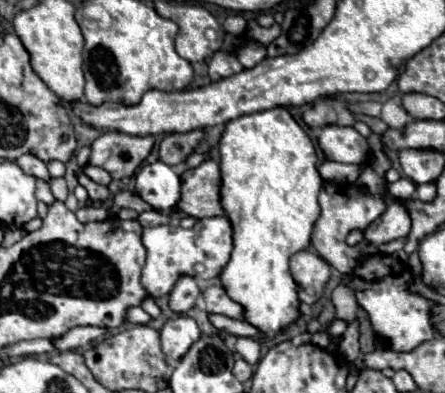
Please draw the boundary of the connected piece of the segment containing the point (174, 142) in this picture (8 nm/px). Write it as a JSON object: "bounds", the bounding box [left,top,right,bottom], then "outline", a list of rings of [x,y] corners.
{"bounds":[160,131,202,165],"outline":[[[188,131],[188,133],[170,133],[160,143],[160,161],[166,165],[178,165],[182,163],[198,145],[202,139],[202,131]]]}

